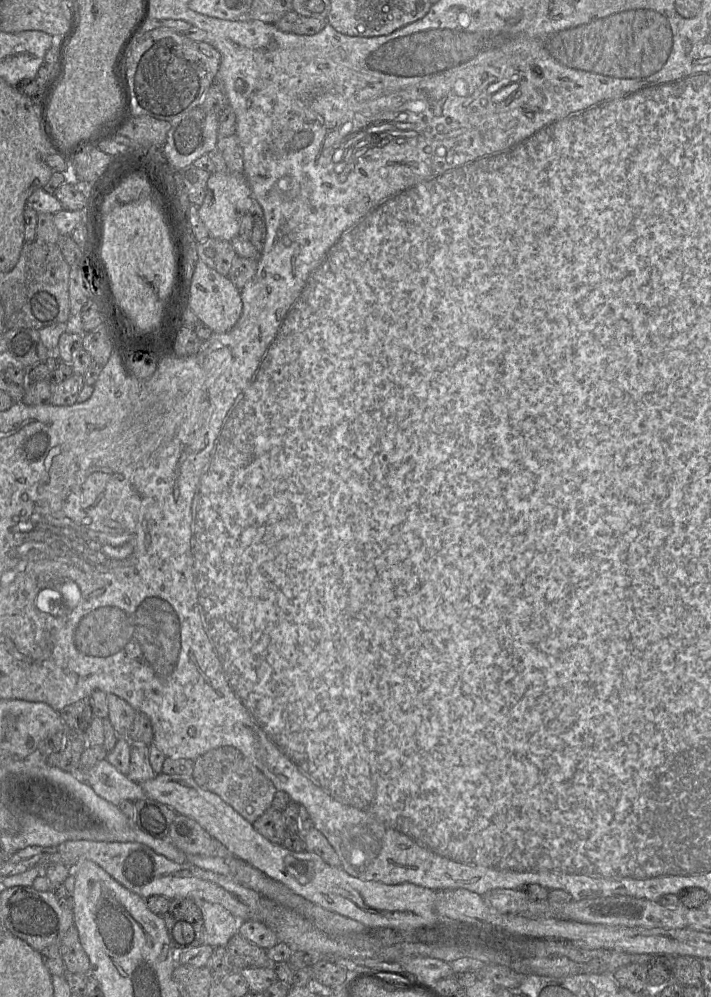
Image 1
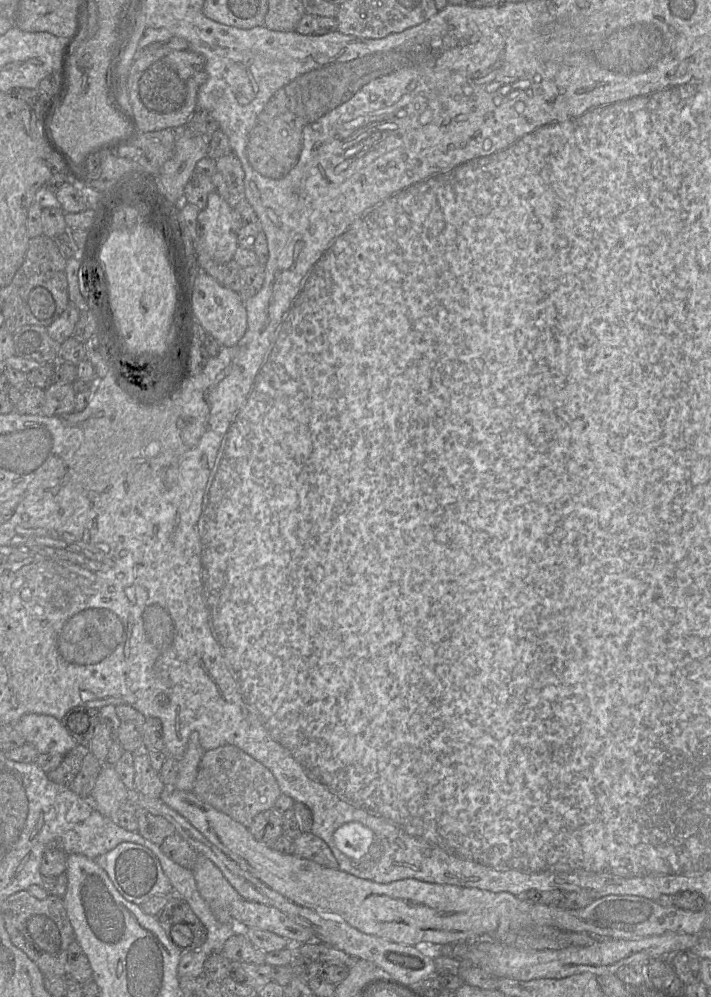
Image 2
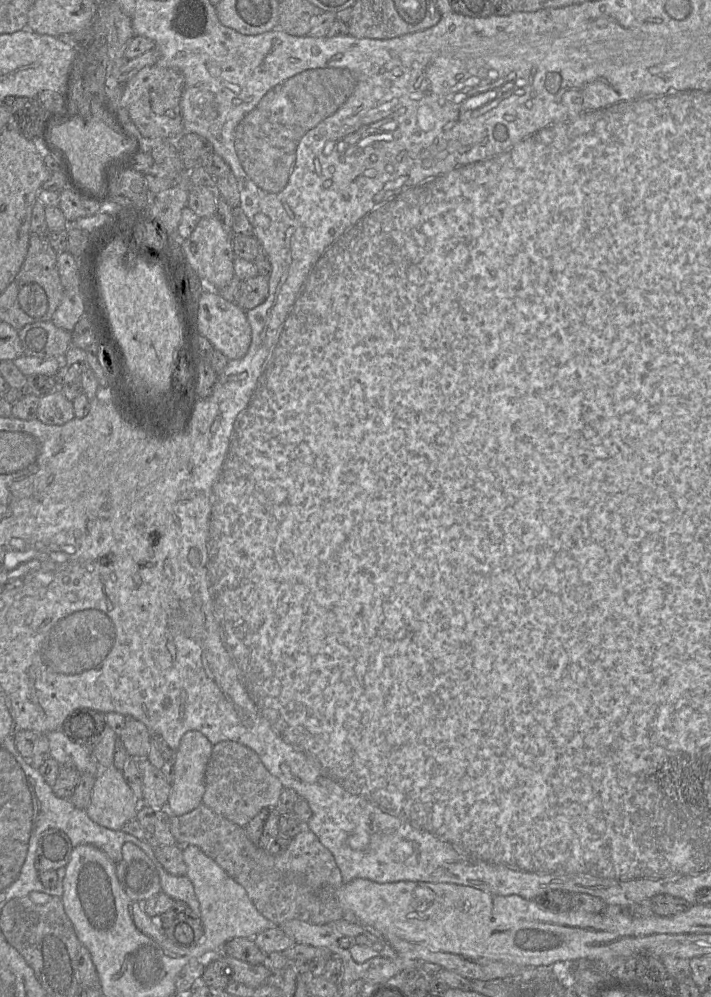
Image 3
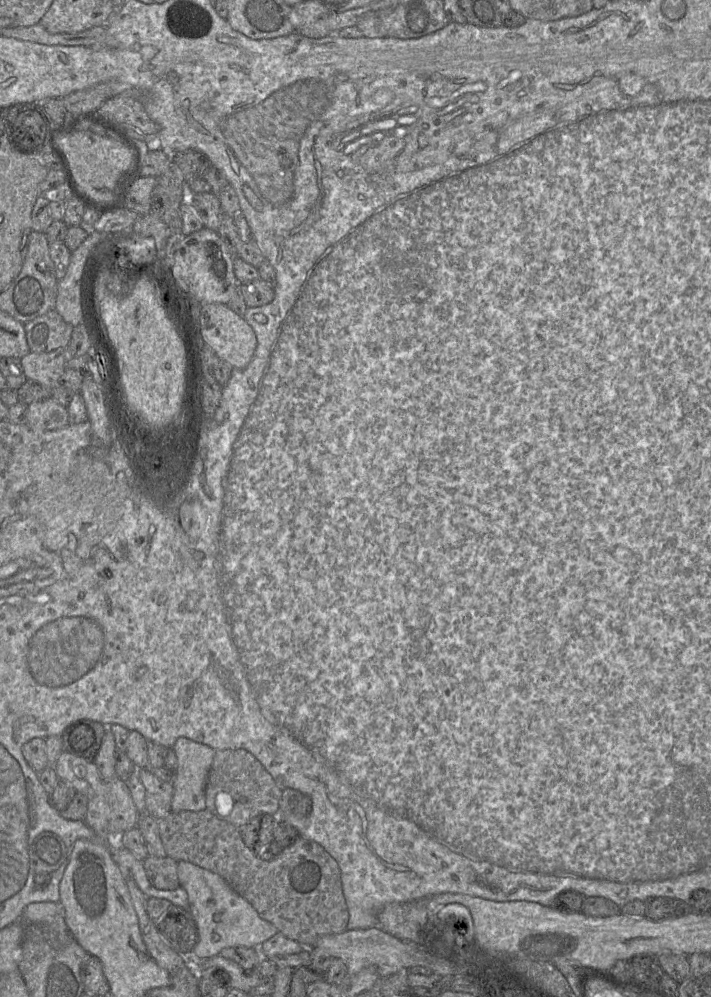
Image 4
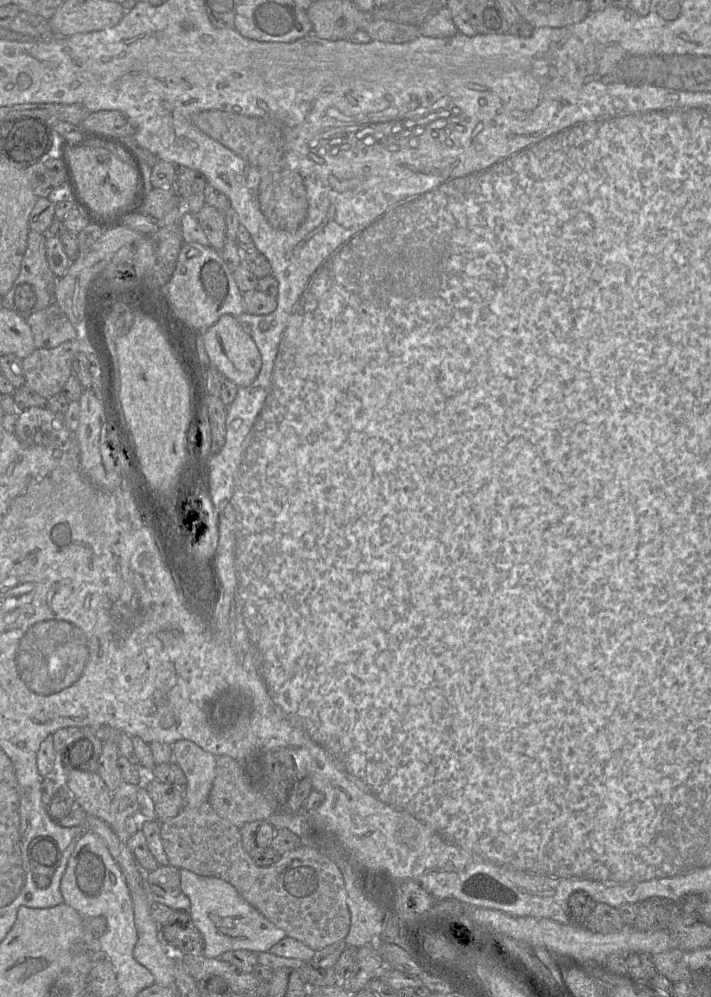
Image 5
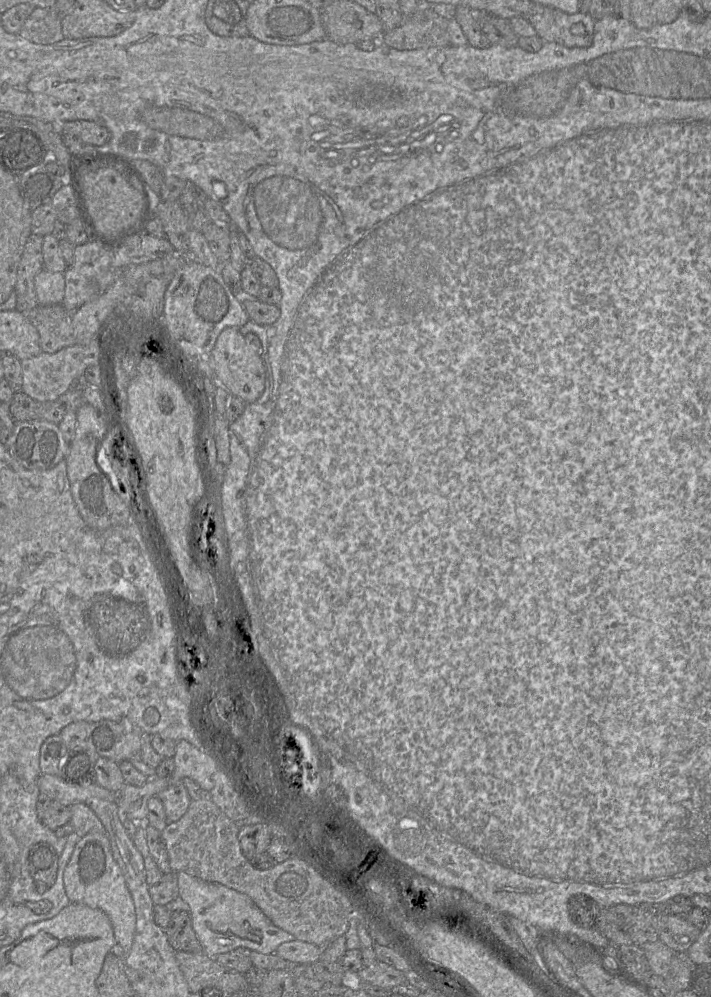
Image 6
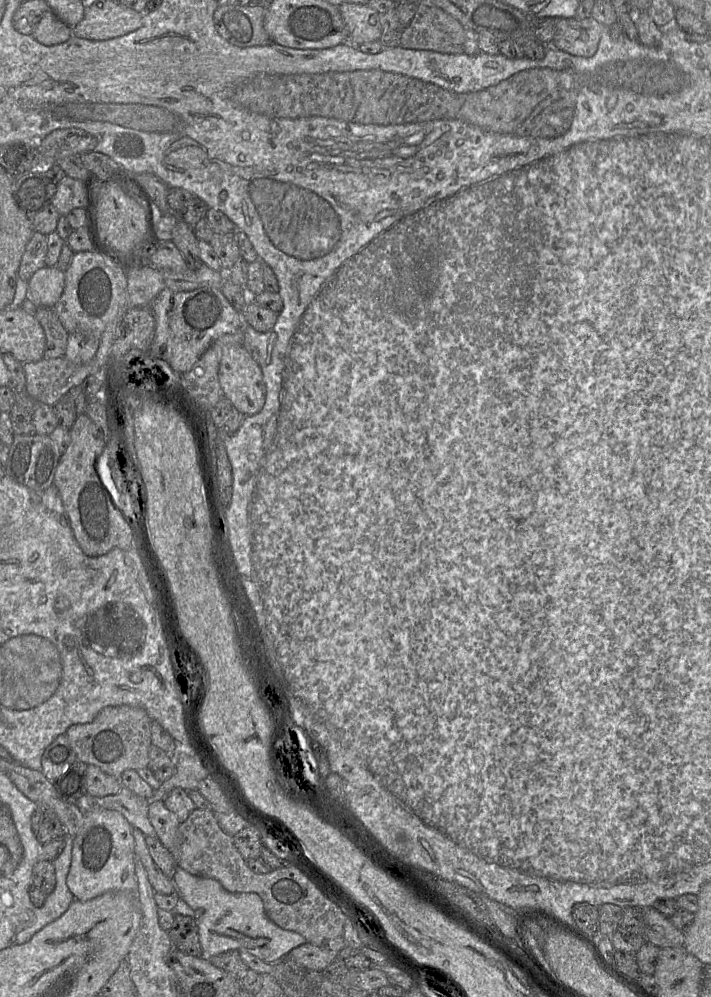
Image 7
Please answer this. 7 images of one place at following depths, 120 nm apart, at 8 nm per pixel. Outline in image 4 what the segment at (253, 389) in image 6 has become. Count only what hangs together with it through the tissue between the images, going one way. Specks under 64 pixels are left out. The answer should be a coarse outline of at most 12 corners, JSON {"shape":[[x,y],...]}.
{"shape":[[226,304],[201,305],[200,336],[233,368],[251,362],[257,338]]}

